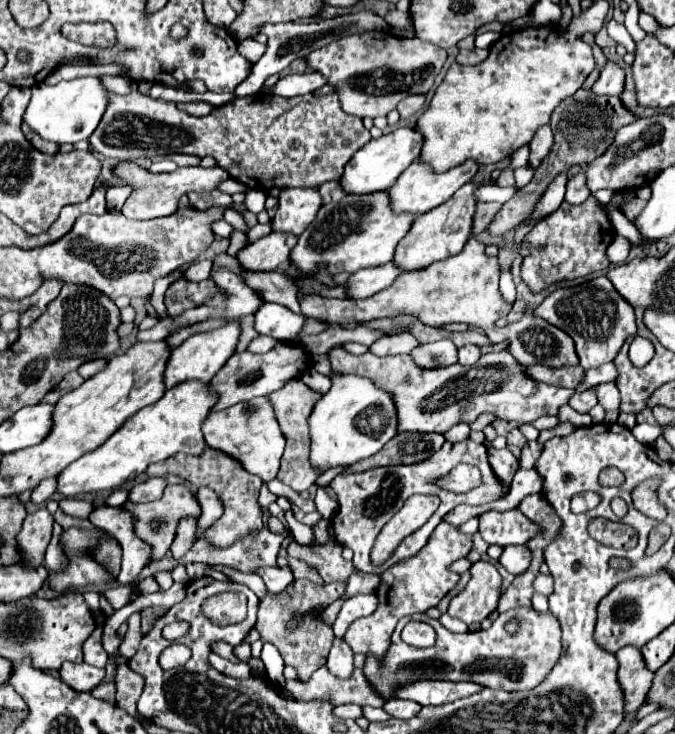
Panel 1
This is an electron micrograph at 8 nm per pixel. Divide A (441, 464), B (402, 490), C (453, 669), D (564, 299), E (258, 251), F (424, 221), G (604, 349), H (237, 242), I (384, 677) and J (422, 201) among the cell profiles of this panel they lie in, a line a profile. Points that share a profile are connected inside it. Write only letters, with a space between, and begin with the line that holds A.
A B
C I
D G
E
F
H
J

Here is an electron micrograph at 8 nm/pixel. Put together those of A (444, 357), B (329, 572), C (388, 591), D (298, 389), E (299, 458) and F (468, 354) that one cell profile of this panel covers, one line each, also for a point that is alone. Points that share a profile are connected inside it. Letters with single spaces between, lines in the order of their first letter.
A
B
C
D E
F

